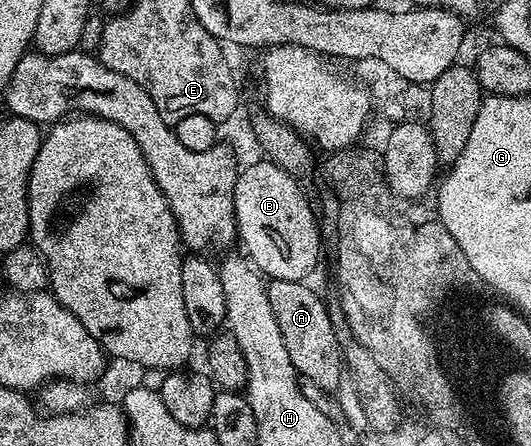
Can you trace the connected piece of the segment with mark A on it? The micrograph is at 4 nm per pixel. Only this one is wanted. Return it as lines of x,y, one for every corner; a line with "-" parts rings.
269,280
267,284
267,291
269,293
269,301
271,302
271,310
275,314
275,322
279,322
279,334
283,334
283,342
287,346
287,354
291,358
294,368
297,369
300,375
306,375
312,379
315,386
322,387
323,390
330,394
336,393
336,388
341,384
341,375
346,375
347,367
346,361
343,359
343,344
337,341
337,328
333,325
333,316
329,313
329,308
325,305
325,300
313,288
308,288
308,283
299,280

